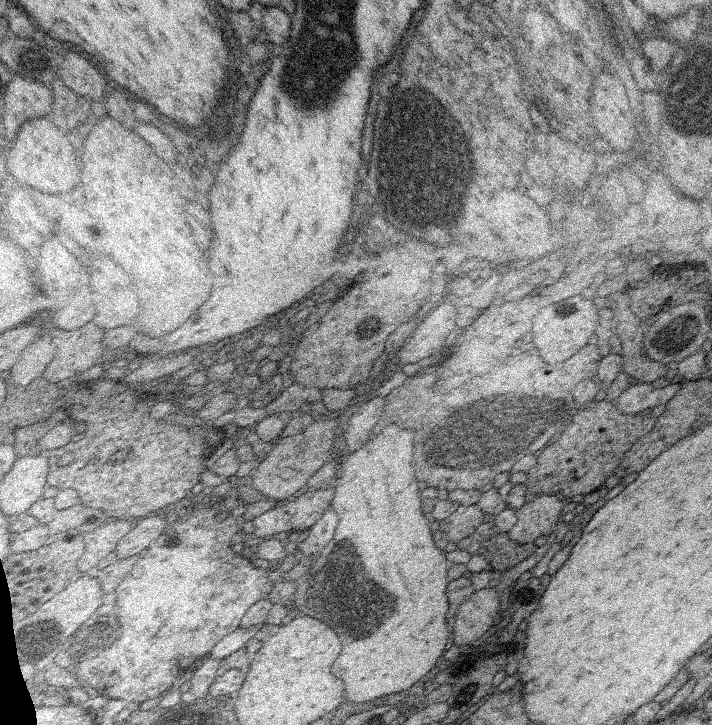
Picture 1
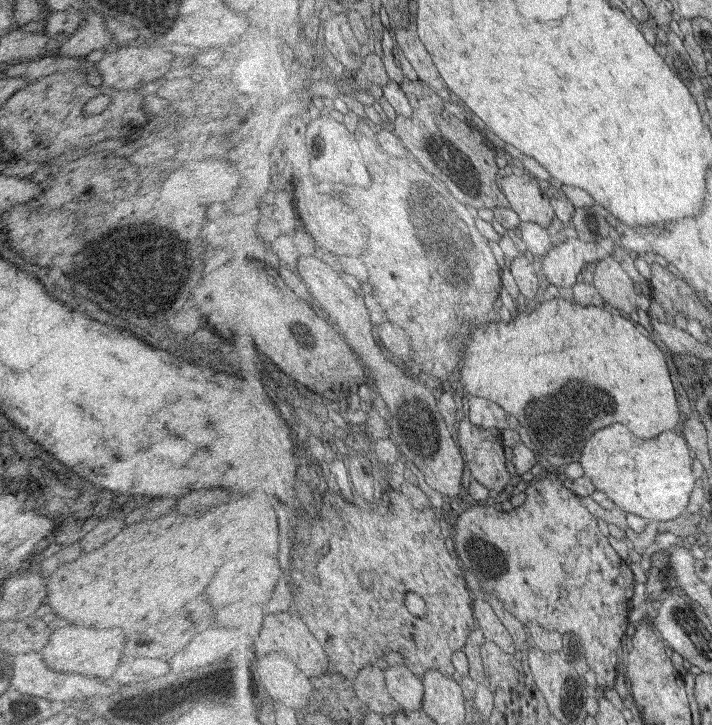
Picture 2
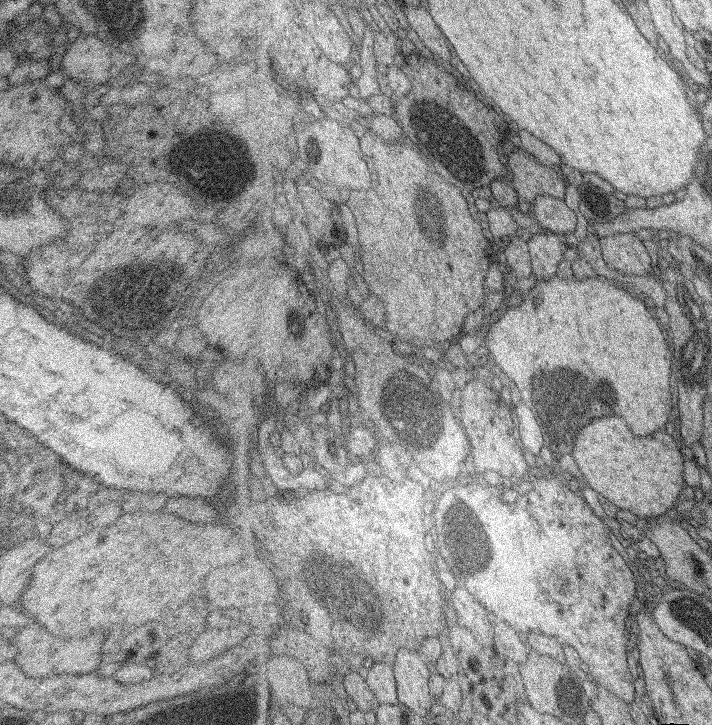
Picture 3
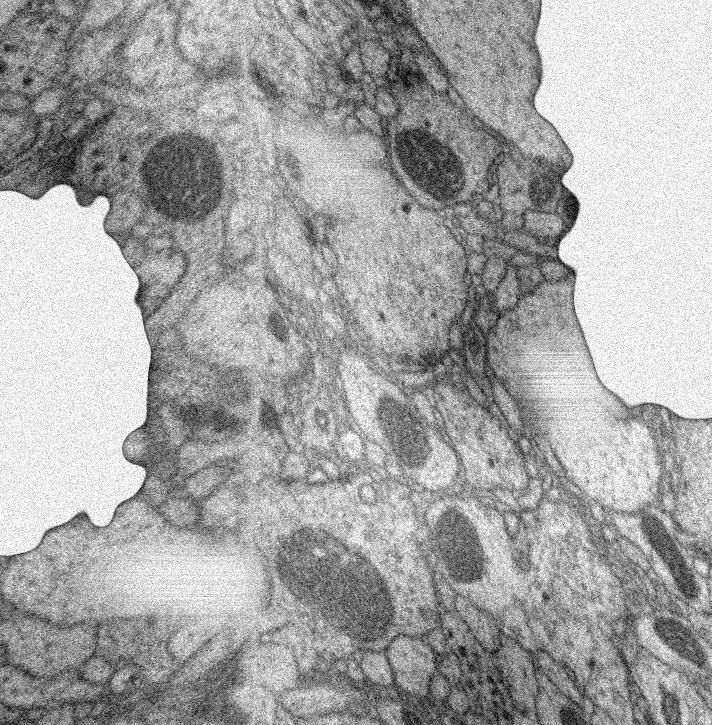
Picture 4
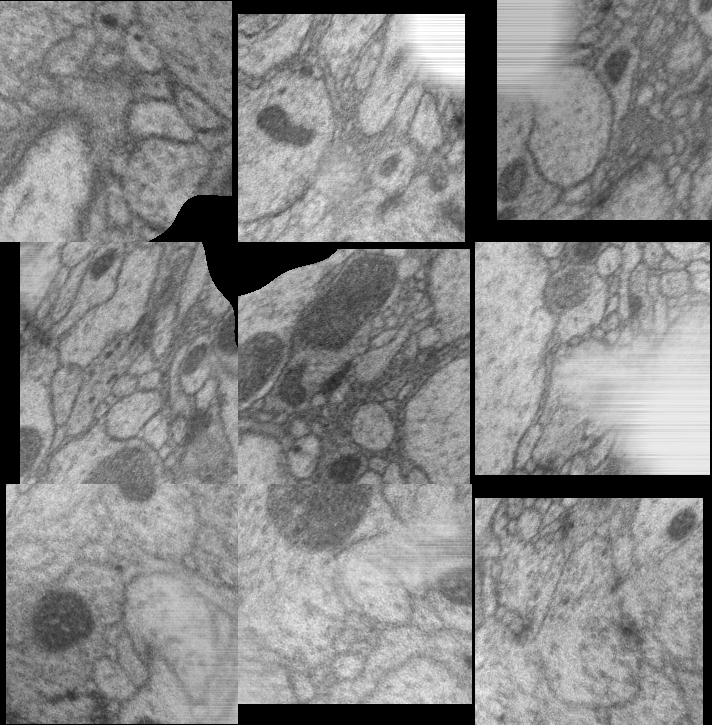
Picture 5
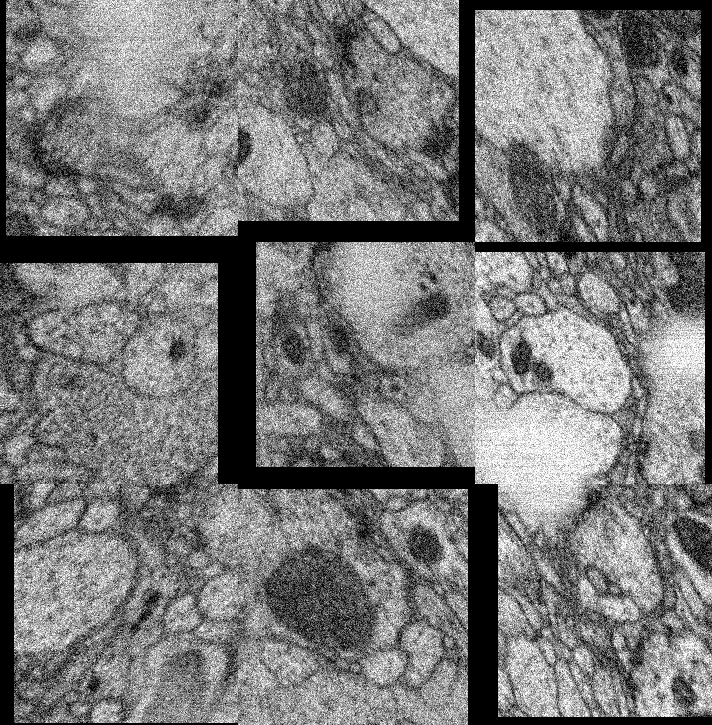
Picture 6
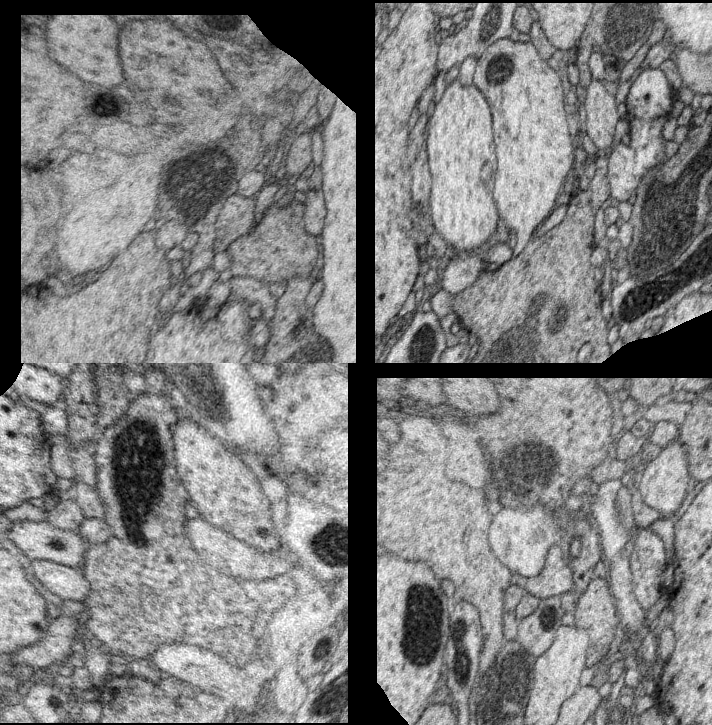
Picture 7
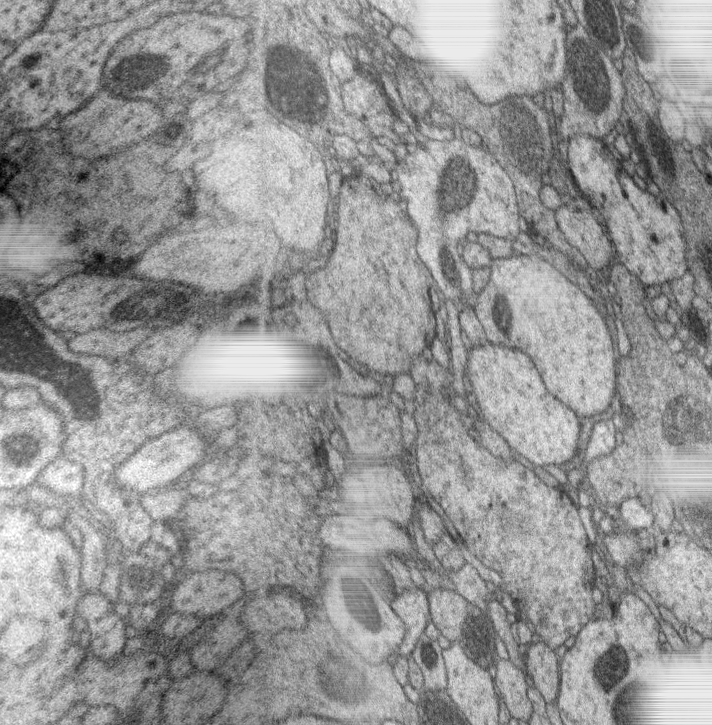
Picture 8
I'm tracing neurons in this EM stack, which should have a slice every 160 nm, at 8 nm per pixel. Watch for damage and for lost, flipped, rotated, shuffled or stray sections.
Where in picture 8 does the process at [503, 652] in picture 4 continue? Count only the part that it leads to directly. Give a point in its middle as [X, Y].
[474, 691]

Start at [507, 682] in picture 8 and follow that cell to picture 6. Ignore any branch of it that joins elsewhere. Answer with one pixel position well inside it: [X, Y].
[571, 704]

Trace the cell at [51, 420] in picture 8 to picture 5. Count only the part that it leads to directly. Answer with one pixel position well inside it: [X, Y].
[201, 115]

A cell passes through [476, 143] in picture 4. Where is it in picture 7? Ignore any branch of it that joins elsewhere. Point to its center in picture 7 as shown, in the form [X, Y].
[281, 248]

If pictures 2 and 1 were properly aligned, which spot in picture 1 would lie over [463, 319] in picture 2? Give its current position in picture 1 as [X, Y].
[410, 448]

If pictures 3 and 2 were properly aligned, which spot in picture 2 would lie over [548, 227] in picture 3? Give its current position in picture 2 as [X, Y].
[543, 244]

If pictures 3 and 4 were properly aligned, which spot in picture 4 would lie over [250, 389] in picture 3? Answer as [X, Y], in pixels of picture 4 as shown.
[258, 392]

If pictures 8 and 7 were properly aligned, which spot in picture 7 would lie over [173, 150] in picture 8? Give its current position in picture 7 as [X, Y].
[74, 112]

